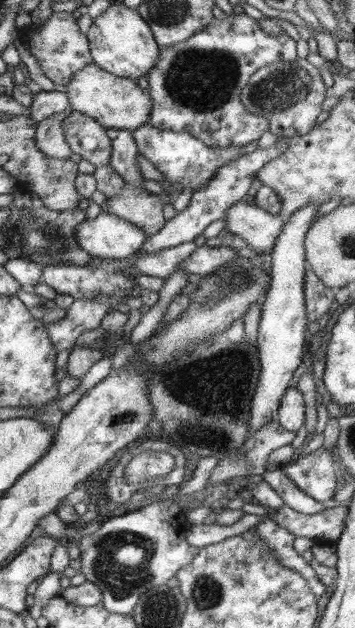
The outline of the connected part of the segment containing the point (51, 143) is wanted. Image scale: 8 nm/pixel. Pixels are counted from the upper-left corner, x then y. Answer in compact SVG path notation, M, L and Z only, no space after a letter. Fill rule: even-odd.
M68 105L64 112L49 116L38 122L38 146L42 146L43 154L50 154L50 158L68 159L73 157L70 145L66 142L62 120L72 112Z

